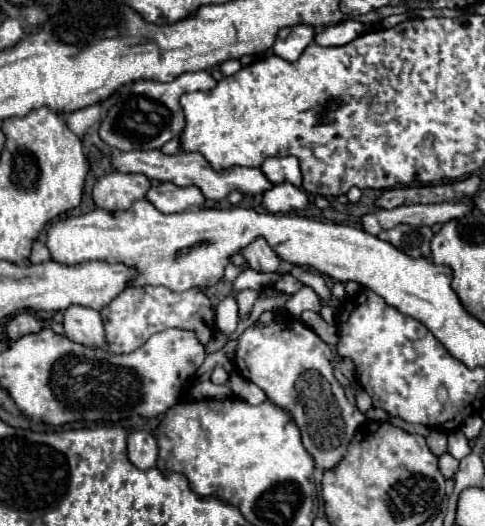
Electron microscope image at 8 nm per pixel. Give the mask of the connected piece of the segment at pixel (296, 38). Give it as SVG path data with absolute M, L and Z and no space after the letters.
M309 24L285 26L277 34L273 52L287 62L295 62L301 56L301 52L309 46L309 42L313 42L313 38L315 38L315 30Z

